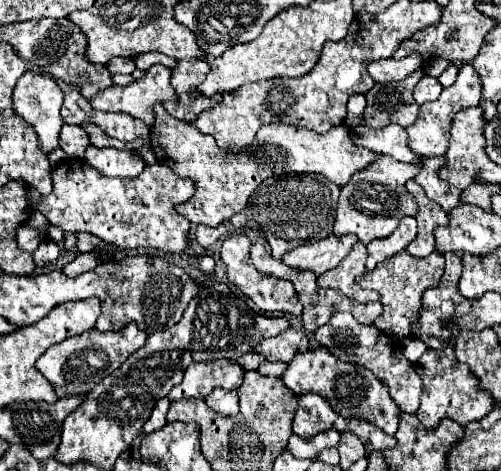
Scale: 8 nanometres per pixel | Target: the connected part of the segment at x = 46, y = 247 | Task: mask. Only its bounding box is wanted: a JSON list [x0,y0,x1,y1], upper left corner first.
[32,242,60,268]

